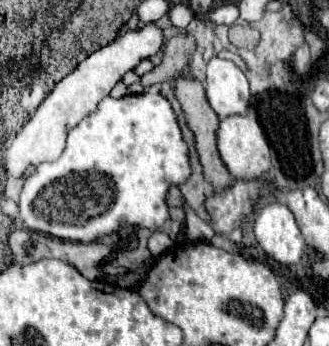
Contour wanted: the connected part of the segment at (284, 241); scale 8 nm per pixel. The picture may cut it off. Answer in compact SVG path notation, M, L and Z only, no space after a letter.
M283 203L263 207L255 219L255 237L263 251L281 265L295 265L305 255L305 239L299 225Z

